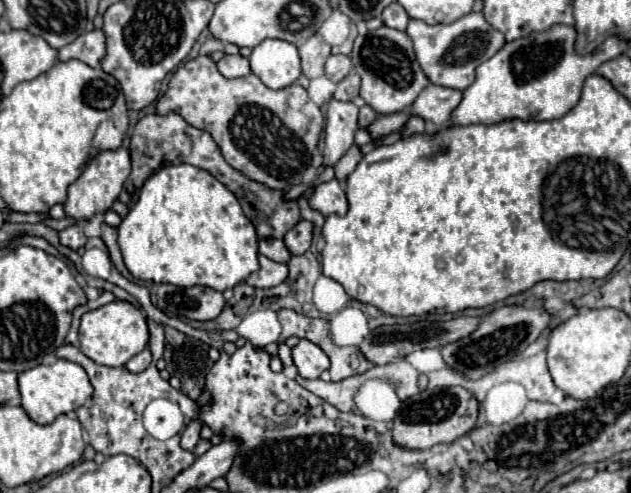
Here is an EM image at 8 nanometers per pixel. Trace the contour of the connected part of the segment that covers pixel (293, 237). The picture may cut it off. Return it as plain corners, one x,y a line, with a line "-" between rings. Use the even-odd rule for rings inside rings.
301,219
291,231
287,231
285,245
293,255
303,255
311,247
311,235
313,235
313,223

